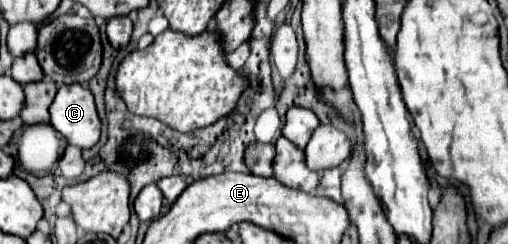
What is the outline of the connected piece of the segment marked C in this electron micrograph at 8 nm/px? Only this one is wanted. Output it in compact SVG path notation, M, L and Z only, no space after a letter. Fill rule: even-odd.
M61 85L51 103L51 125L79 149L91 149L101 137L101 121L93 93L79 85Z

